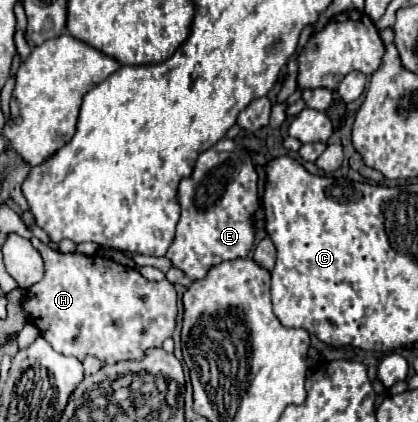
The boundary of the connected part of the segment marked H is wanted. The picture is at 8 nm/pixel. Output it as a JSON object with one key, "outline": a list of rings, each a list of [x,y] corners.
{"outline":[[[37,237],[31,241],[45,261],[45,277],[27,289],[25,309],[55,351],[81,361],[85,355],[95,355],[103,363],[117,363],[123,359],[141,359],[145,349],[161,347],[161,343],[171,337],[177,317],[177,293],[167,279],[153,283],[141,277],[137,269],[123,267],[111,259],[53,251]]]}

